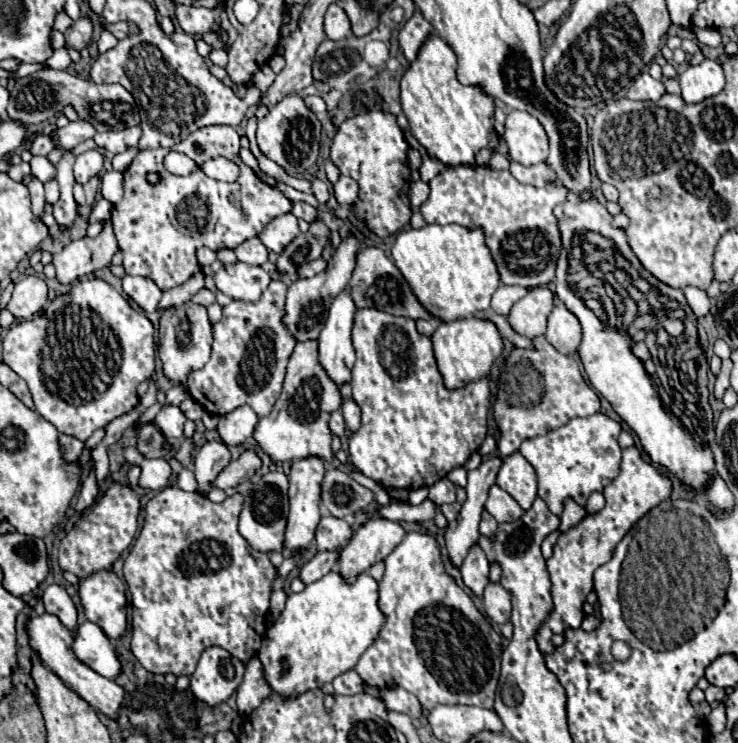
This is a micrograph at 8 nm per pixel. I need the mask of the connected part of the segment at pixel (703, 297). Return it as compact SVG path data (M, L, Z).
M686 286L684 288L684 296L688 300L688 306L696 314L696 318L702 318L702 316L708 314L708 310L710 310L710 298L708 298L708 294L702 288Z

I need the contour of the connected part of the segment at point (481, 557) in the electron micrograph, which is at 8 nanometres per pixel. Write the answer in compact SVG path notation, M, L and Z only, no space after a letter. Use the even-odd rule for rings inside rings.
M474 544L468 550L468 556L464 558L460 572L462 572L464 584L478 596L482 596L482 592L488 584L488 568L490 568L490 562L488 562L484 550L478 544Z

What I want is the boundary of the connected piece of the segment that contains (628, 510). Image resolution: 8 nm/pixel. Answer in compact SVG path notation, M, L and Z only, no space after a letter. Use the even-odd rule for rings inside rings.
M626 448L622 454L622 464L620 464L620 474L604 488L604 498L606 498L606 506L602 512L586 516L578 526L574 526L572 530L564 532L558 536L558 542L554 546L552 558L546 560L548 566L548 574L550 574L550 582L552 582L552 602L554 608L550 610L548 618L542 622L542 626L536 632L536 644L542 652L552 652L554 646L550 644L550 638L554 634L562 634L568 628L578 628L584 612L582 612L582 604L588 596L588 592L592 592L592 574L598 566L606 564L612 554L616 544L620 542L620 538L624 538L624 534L654 506L658 506L660 502L664 502L666 498L670 498L672 494L672 480L662 474L652 462L646 462L638 448Z

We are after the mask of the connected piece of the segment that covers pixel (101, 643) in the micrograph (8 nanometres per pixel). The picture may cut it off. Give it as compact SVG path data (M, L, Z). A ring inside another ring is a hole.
M84 622L76 628L76 632L78 634L74 638L72 650L80 658L80 662L90 666L104 678L116 680L122 674L122 664L104 630L94 622Z

